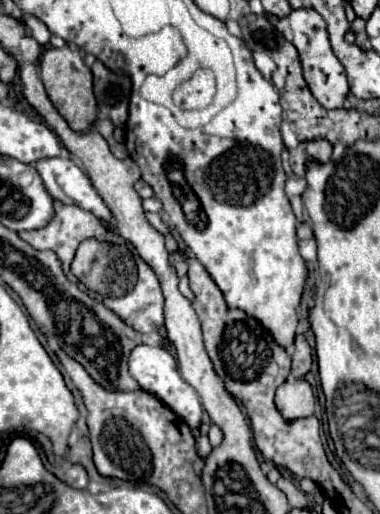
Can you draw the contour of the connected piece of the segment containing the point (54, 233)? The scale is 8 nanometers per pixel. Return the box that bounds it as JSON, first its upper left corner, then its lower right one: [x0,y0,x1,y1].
[19,201,119,283]

